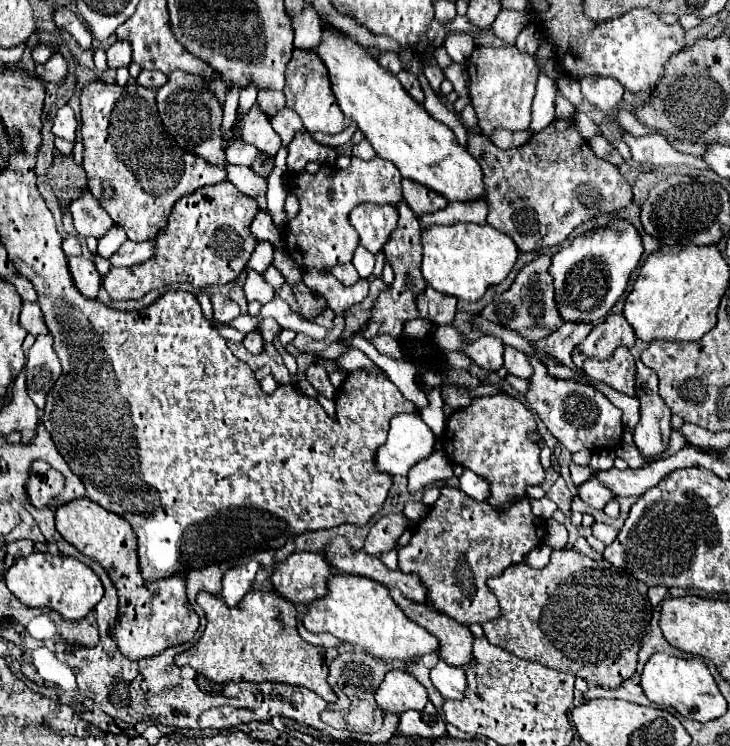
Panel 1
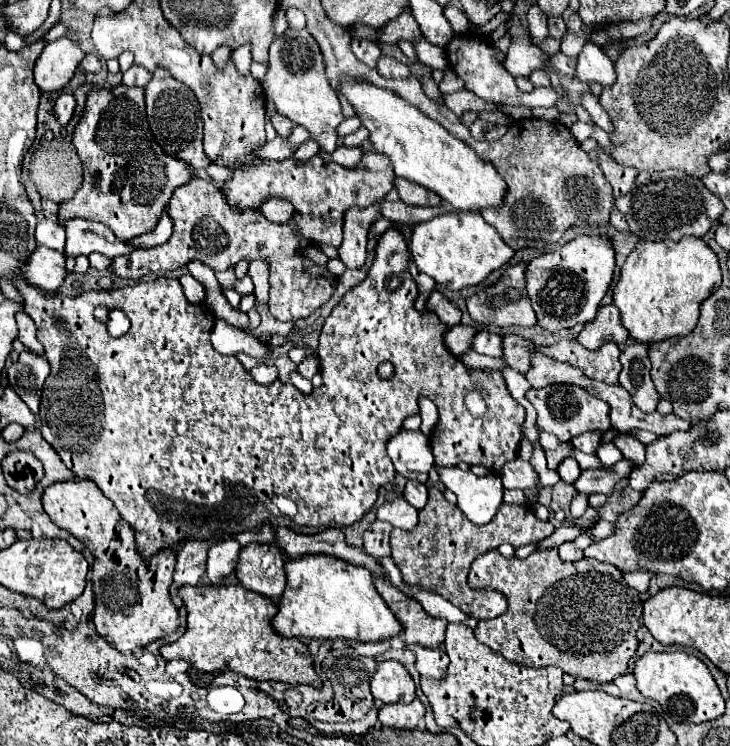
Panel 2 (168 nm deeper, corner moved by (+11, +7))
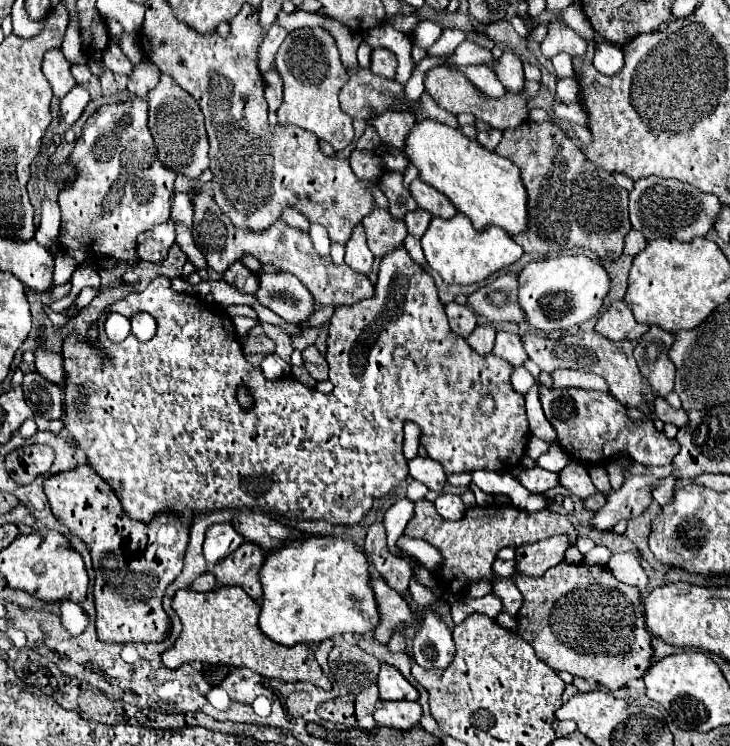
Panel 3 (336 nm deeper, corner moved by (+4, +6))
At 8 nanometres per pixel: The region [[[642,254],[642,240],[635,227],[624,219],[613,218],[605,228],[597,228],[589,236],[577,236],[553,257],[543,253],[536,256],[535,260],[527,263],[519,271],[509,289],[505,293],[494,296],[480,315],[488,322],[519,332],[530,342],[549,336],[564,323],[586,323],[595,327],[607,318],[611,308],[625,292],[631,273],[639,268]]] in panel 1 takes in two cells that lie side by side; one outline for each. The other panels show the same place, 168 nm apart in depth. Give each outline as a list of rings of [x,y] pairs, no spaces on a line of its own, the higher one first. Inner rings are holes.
[[[613,218],[605,228],[589,236],[577,236],[551,258],[549,274],[555,289],[556,311],[564,323],[586,323],[597,326],[627,288],[632,272],[639,268],[643,254],[638,231],[624,219]]]
[[[542,253],[531,263],[527,263],[519,271],[509,289],[505,293],[494,296],[489,305],[483,308],[481,317],[503,328],[519,332],[530,342],[539,341],[560,328],[564,321],[560,319],[559,312],[556,311],[554,282],[548,271],[551,258]]]

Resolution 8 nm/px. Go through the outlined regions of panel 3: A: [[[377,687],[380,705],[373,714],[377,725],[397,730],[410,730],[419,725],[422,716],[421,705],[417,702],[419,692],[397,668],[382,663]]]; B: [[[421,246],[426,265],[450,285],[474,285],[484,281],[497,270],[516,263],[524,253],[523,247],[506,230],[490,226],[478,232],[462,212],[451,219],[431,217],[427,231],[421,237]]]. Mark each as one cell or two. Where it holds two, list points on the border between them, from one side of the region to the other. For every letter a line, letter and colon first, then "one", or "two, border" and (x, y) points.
A: two, border (380, 701), (401, 699), (416, 701)
B: one

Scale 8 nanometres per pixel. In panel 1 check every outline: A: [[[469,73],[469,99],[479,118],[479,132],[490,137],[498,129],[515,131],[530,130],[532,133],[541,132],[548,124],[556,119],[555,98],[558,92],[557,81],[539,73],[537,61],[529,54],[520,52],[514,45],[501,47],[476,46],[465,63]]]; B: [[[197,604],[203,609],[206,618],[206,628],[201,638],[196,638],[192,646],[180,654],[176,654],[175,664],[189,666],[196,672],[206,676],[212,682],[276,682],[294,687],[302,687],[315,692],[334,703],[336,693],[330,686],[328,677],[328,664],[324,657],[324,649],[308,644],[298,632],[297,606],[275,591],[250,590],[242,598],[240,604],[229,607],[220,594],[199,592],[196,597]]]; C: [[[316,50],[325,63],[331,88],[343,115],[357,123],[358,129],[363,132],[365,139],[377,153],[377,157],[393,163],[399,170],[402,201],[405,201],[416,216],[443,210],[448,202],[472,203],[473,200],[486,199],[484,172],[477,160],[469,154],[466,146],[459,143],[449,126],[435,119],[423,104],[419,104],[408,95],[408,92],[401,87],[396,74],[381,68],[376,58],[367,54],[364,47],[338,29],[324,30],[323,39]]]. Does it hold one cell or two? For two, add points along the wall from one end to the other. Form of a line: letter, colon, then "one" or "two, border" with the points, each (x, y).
A: two, border (540, 74), (535, 83), (528, 129)
B: one
C: two, border (401, 178), (406, 177), (418, 181), (440, 193), (448, 201)

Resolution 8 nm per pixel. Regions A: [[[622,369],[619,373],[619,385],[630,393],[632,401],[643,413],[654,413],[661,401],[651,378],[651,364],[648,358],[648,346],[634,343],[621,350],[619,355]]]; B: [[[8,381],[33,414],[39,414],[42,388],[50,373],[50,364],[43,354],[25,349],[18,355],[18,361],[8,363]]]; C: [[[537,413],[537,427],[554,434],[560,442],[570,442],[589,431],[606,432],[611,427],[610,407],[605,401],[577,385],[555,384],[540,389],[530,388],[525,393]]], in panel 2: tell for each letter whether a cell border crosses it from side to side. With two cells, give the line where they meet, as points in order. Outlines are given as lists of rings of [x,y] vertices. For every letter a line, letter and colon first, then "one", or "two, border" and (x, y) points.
A: one
B: one
C: one

